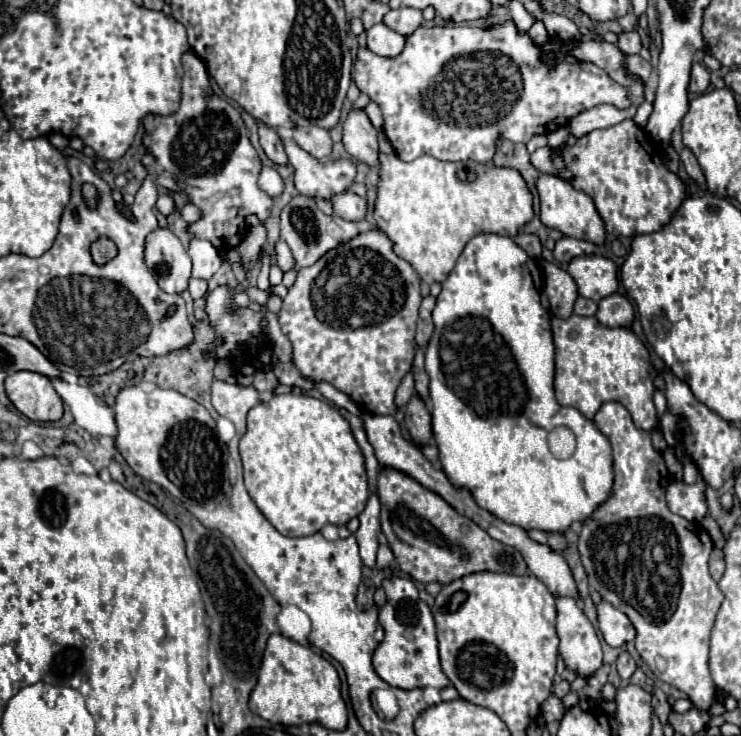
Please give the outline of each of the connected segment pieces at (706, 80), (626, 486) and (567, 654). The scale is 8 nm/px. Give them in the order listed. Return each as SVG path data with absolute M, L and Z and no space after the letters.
M694 62L692 64L692 76L690 76L690 92L692 94L702 94L706 92L710 86L710 70L700 64L700 62Z
M606 402L594 416L594 424L604 436L608 436L614 452L614 488L606 504L602 504L590 520L584 522L578 550L588 574L590 586L610 602L614 608L622 610L636 628L636 650L654 676L684 694L690 702L708 710L714 702L716 688L708 672L708 642L710 630L714 626L716 612L724 600L716 580L708 574L708 556L712 552L712 540L704 528L672 514L666 506L666 486L672 482L670 472L664 466L660 452L652 448L650 434L638 430L628 414L628 410L618 402Z
M558 596L556 610L560 654L570 670L590 678L602 666L602 646L596 630L572 596Z

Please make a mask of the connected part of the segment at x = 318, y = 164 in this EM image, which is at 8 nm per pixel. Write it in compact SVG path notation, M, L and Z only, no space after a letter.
M284 138L284 148L290 164L294 166L294 186L300 194L330 198L332 194L350 188L356 176L354 160L314 160L308 152L302 152L292 138Z

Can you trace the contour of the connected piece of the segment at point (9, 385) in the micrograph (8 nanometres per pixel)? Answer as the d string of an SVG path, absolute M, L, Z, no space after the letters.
M14 372L4 380L10 402L34 422L54 422L62 418L62 400L48 376L38 372Z

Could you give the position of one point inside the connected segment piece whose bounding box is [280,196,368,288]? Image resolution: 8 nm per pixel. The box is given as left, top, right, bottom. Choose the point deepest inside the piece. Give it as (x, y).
(308, 231)

